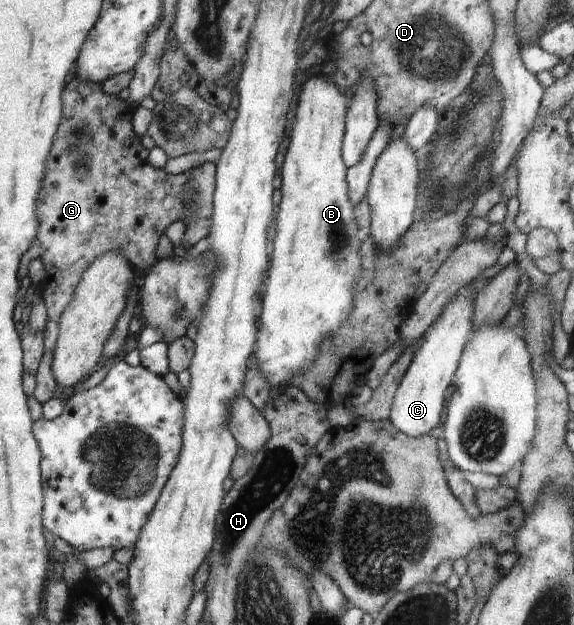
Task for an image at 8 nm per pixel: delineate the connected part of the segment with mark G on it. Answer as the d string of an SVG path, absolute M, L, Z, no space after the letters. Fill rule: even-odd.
M74 74L70 85L66 85L66 117L62 117L62 129L57 129L58 141L53 141L54 157L50 157L50 177L46 177L46 189L42 189L42 205L38 205L38 217L42 217L42 233L38 233L38 245L34 245L28 253L30 259L40 259L45 269L42 284L47 309L47 322L43 331L45 348L35 371L36 387L33 393L41 405L53 399L57 385L52 365L57 337L60 335L62 312L68 307L82 273L92 265L92 261L104 253L120 251L138 275L142 276L157 262L155 251L158 241L174 221L182 221L185 225L181 245L186 250L210 233L217 163L204 162L190 171L176 175L166 173L163 168L154 168L147 161L149 151L142 146L139 135L134 133L134 112L131 102L104 93L101 83L84 81ZM190 199L194 199L192 207L188 207Z

